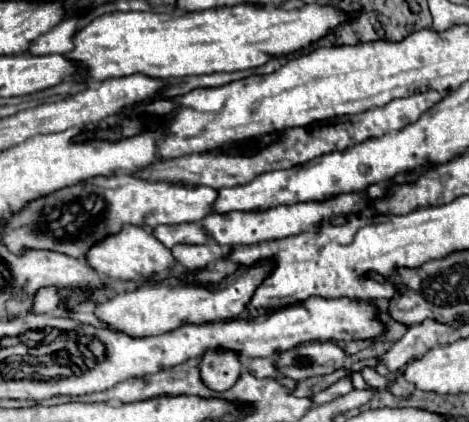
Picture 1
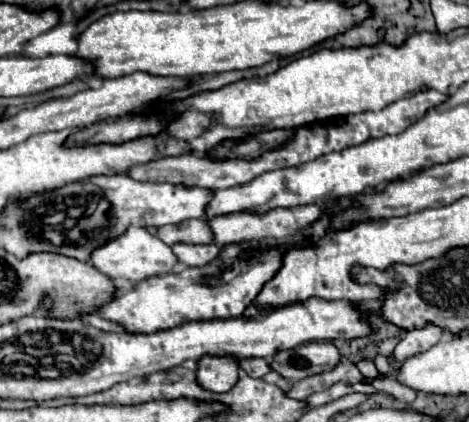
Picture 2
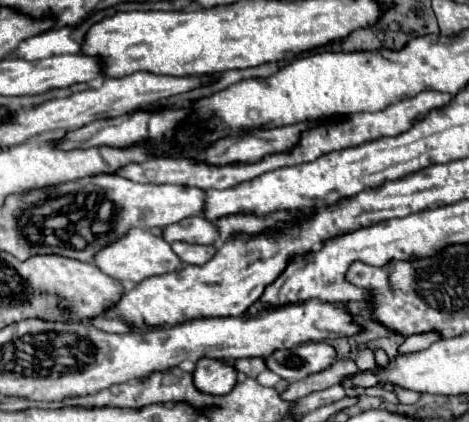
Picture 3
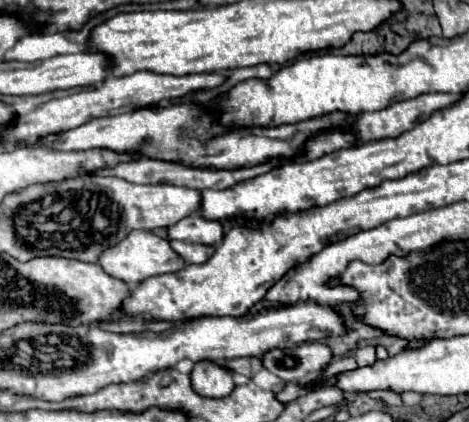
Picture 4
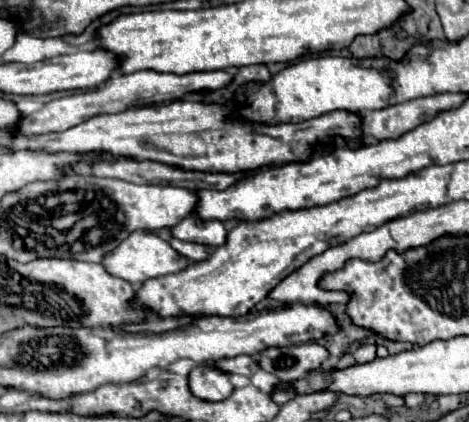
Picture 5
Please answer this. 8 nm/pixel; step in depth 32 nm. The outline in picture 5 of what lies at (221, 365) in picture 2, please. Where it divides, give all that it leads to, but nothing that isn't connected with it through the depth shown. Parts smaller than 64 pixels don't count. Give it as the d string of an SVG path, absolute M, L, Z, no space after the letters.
M198 364L188 374L190 390L194 396L210 402L224 400L232 394L234 386L230 382L228 372L220 372L214 364Z

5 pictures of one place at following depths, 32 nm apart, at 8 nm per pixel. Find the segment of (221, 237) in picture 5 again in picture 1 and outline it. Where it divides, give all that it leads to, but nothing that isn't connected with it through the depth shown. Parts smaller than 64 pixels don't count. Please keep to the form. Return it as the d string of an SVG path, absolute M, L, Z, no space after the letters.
M200 222L192 224L174 224L174 226L160 226L152 232L156 240L160 240L166 248L172 248L176 244L204 244L208 240L208 234L204 232Z

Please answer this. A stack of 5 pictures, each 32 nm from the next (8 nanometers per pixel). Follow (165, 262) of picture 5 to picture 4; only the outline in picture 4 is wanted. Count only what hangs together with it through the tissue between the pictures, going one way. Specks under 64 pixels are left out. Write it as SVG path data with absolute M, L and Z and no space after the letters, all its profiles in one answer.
M132 230L120 244L106 248L98 258L98 264L104 268L104 272L118 280L124 280L126 284L140 284L146 278L178 272L180 268L186 266L186 262L180 256L176 256L176 252L170 248L168 240L158 238L148 230Z

